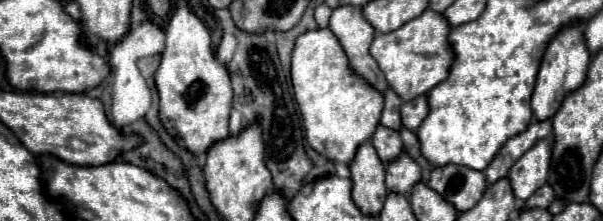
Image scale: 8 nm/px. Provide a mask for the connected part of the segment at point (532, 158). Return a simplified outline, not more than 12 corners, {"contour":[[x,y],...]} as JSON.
{"contour":[[551,140],[511,166],[511,190],[527,200],[547,182]]}

